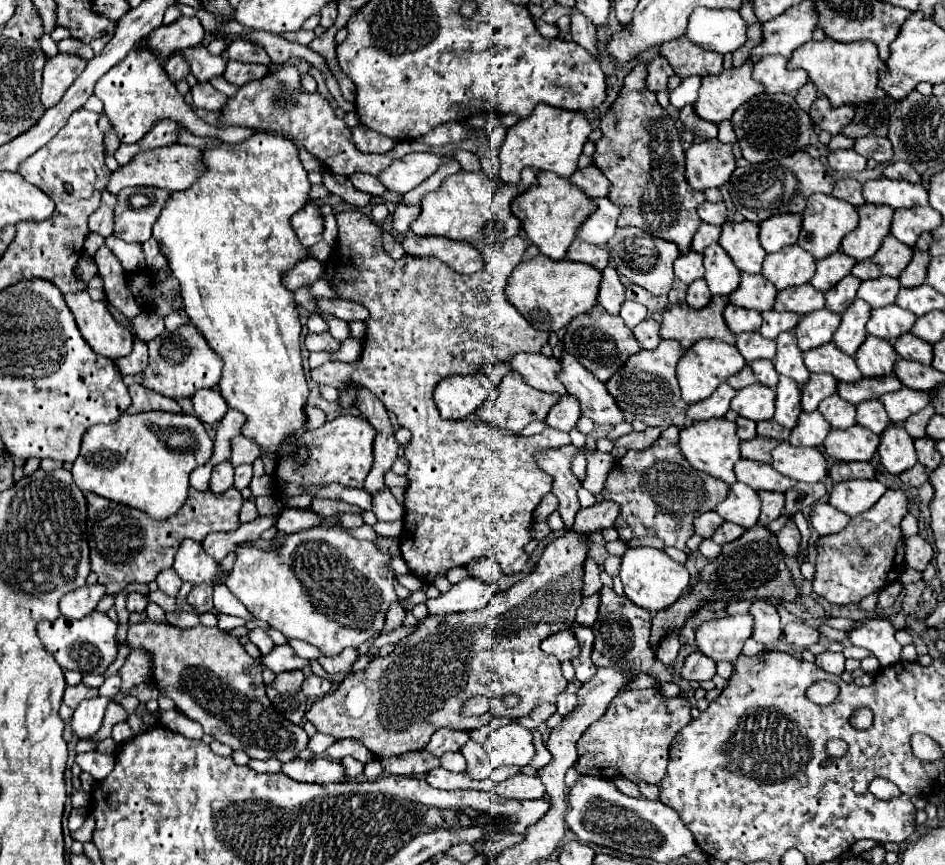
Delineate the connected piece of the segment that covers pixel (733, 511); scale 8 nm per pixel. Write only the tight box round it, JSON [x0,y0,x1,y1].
[716,483,760,529]

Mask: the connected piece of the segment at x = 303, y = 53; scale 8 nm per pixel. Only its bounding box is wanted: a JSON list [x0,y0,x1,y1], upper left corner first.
[241,31,355,112]

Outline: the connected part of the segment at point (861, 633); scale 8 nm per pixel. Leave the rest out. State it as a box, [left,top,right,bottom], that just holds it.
[848,619,902,667]

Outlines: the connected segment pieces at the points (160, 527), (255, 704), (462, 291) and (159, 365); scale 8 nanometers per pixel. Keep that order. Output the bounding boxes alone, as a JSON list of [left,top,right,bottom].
[[86,489,244,595],[128,621,308,761],[310,211,570,585],[142,325,222,399]]

